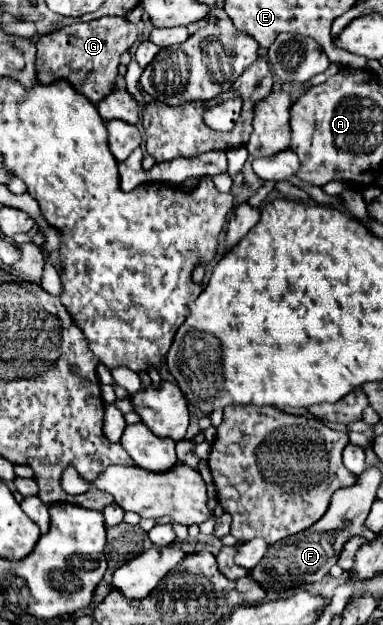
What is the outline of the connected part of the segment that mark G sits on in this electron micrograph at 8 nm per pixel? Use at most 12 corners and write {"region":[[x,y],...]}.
{"region":[[126,17],[74,21],[36,43],[36,77],[98,103],[137,40]]}

